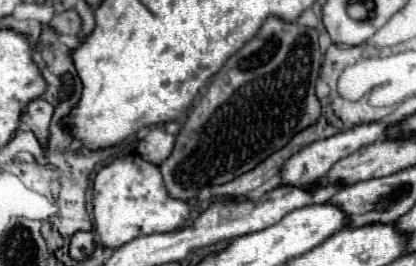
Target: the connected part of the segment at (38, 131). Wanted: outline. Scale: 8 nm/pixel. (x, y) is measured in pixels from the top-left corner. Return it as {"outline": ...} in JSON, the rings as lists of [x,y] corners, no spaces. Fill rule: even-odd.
{"outline":[[[43,98],[33,100],[25,112],[23,112],[23,124],[27,124],[27,128],[37,136],[39,144],[43,148],[47,148],[47,140],[49,140],[49,124],[53,118],[53,106],[49,102],[45,102]]]}

